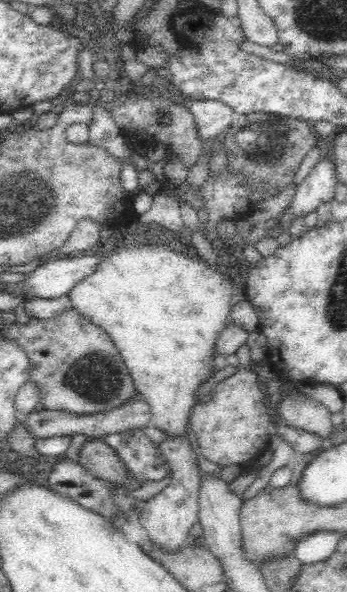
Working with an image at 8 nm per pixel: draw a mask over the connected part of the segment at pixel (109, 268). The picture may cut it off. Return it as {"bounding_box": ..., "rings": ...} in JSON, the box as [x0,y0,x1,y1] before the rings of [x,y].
{"bounding_box":[67,238,237,438],"rings":[[[131,238],[126,244],[121,241],[109,244],[114,248],[111,255],[99,263],[93,275],[81,279],[67,294],[71,307],[109,334],[137,392],[149,405],[151,424],[166,432],[167,438],[187,436],[187,422],[197,403],[195,394],[211,371],[222,364],[221,358],[217,361],[217,339],[229,322],[231,300],[237,291],[222,273],[207,267],[199,259],[193,259],[174,245],[153,242],[135,244]]]}

